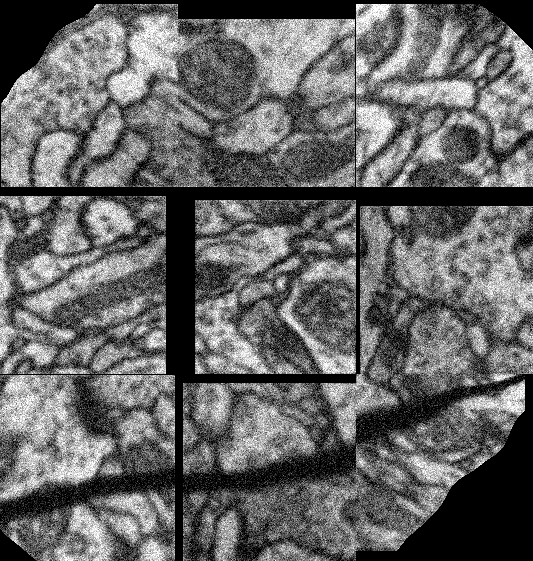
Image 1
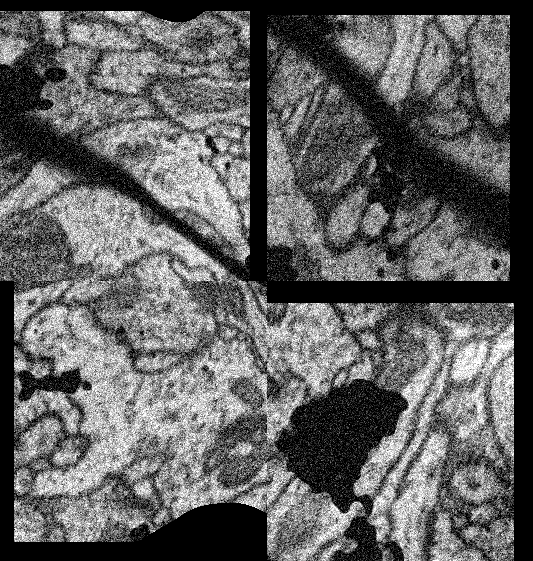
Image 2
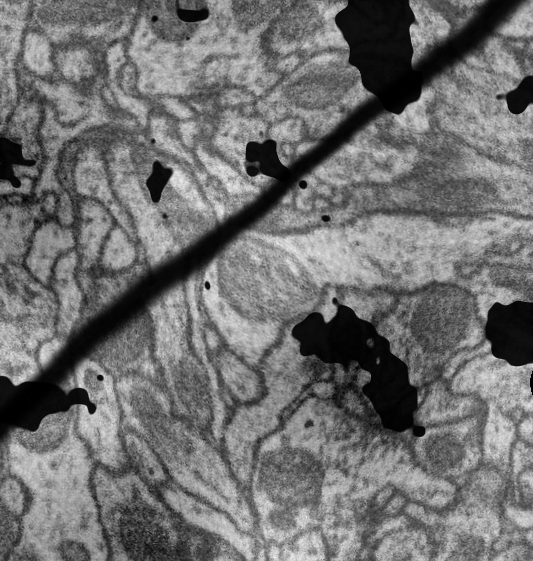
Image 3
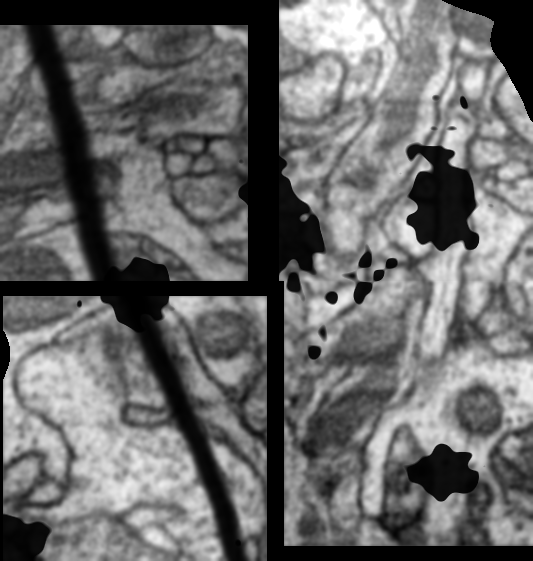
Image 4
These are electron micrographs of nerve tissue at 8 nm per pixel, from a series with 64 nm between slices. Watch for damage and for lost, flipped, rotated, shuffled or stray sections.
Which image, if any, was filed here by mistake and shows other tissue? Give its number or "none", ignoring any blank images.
none

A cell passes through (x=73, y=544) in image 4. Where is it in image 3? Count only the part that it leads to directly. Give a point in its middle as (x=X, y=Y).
(x=404, y=555)

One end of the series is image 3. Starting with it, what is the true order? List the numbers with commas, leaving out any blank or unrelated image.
3, 1, 2, 4

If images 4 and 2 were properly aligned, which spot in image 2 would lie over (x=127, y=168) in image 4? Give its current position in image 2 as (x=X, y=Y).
(x=169, y=146)

